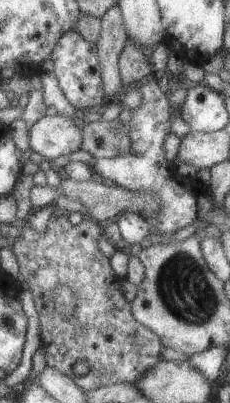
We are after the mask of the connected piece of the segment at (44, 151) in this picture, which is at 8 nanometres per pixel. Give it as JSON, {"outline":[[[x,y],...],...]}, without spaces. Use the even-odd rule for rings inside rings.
{"outline":[[[57,113],[55,116],[45,116],[29,129],[29,147],[43,155],[48,160],[57,157],[69,157],[73,151],[79,151],[84,144],[84,130],[72,117]]]}

